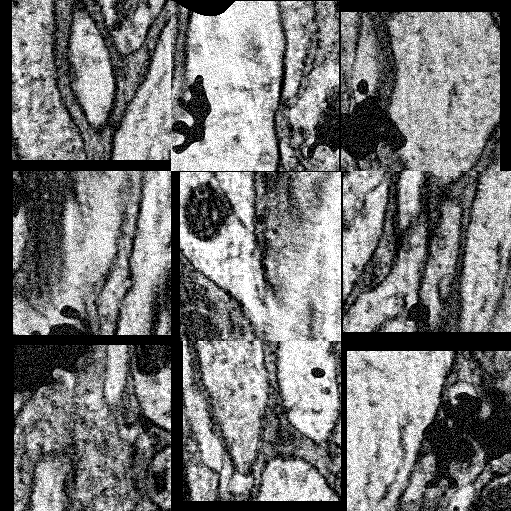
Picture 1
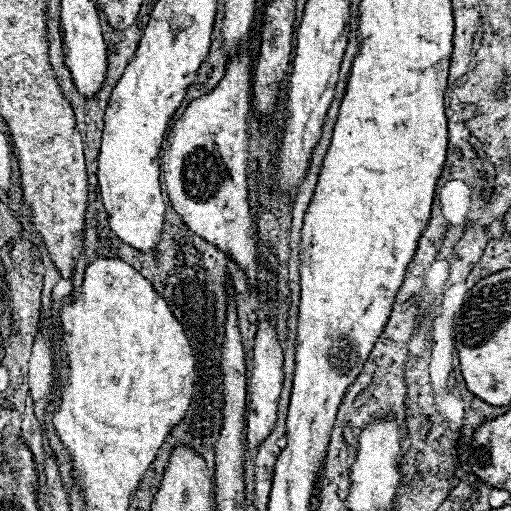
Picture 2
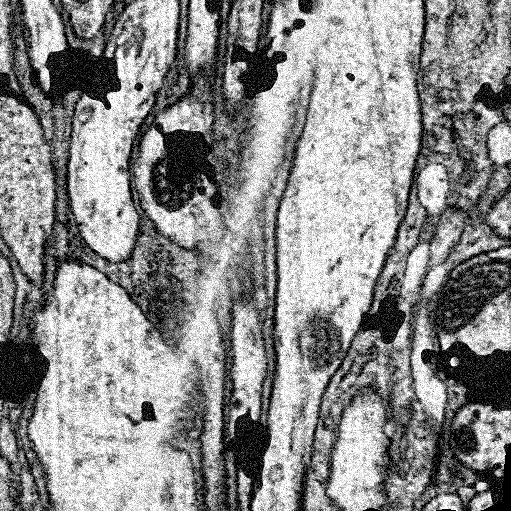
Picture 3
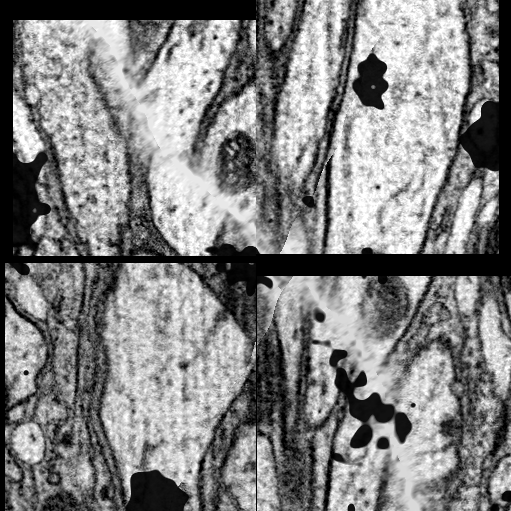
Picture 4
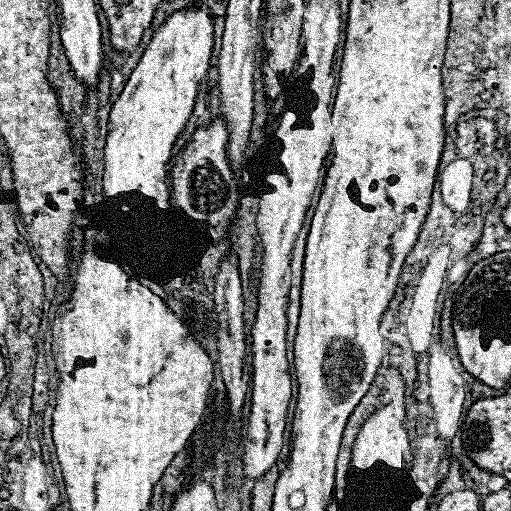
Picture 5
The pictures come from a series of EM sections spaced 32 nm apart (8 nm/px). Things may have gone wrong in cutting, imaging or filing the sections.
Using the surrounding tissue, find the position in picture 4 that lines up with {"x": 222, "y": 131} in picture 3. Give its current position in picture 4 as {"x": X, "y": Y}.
{"x": 263, "y": 89}

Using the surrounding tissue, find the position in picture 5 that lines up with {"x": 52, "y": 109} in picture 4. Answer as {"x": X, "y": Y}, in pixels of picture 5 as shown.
{"x": 12, "y": 113}

